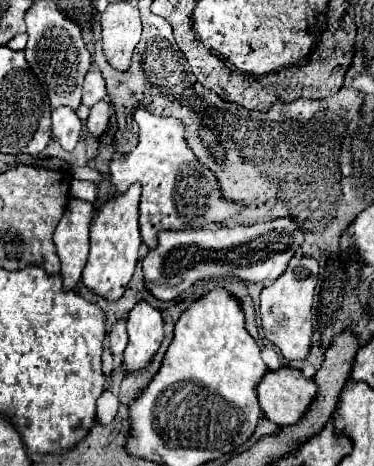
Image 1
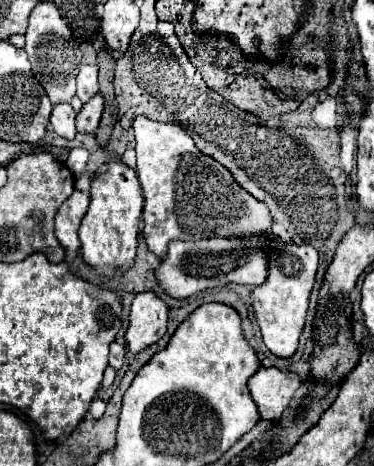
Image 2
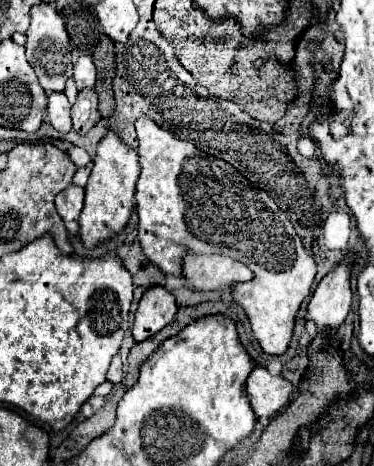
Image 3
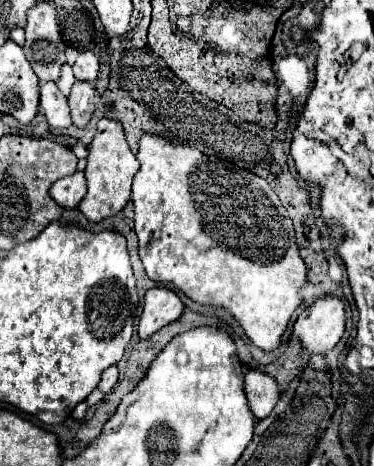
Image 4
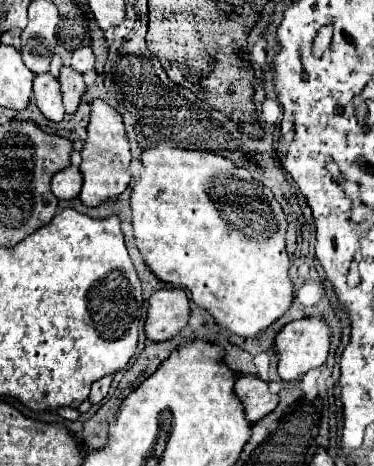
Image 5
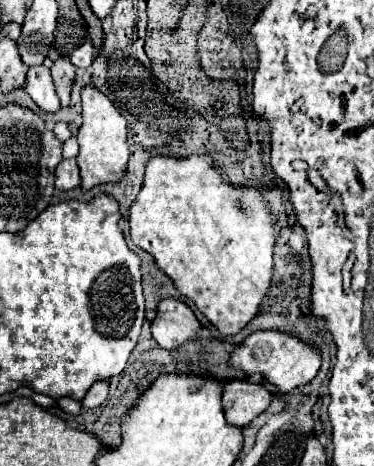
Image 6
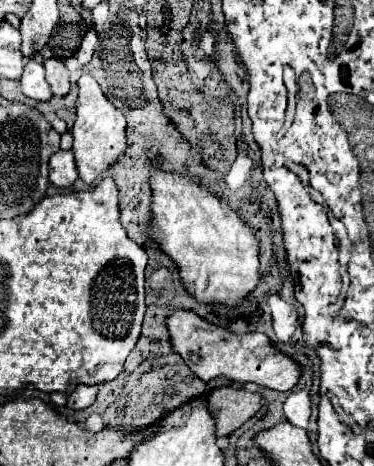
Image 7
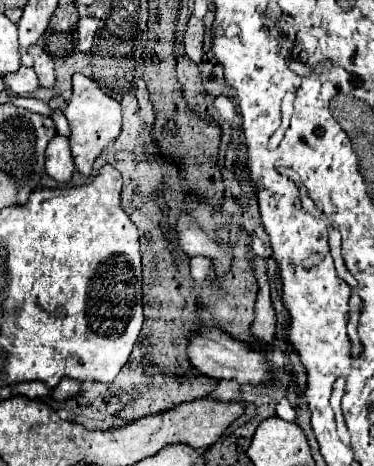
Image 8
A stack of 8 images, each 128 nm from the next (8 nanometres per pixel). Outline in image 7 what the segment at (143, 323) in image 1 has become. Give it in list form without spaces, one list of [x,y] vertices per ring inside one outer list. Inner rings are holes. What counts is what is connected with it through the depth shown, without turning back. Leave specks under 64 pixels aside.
[[[174,310],[166,320],[166,330],[172,348],[182,356],[188,368],[202,380],[212,380],[216,376],[226,376],[240,384],[256,384],[278,392],[288,392],[296,386],[302,368],[284,352],[280,352],[266,334],[248,332],[232,334],[224,328],[208,324],[204,318],[188,310]]]

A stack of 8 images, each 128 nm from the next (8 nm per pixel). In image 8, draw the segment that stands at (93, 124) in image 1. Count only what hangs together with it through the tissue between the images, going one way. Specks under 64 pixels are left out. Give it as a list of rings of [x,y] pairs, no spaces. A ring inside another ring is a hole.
[[[40,46],[28,48],[28,54],[34,58],[34,70],[40,78],[40,86],[54,88],[56,86],[56,68],[54,68],[52,58],[48,58],[48,54]]]

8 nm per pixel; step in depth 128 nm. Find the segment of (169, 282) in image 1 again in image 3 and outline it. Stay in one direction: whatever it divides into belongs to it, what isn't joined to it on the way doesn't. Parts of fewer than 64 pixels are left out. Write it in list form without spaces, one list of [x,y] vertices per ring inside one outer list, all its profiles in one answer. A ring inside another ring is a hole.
[[[186,252],[182,260],[182,276],[186,284],[198,292],[230,288],[236,282],[252,280],[252,270],[224,254]]]

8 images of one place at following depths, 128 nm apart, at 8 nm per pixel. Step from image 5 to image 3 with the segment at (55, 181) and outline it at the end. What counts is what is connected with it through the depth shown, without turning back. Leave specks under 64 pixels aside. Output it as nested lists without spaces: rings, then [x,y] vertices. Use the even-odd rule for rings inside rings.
[[[70,186],[56,196],[56,210],[66,224],[68,234],[78,234],[78,216],[84,204],[84,188]]]

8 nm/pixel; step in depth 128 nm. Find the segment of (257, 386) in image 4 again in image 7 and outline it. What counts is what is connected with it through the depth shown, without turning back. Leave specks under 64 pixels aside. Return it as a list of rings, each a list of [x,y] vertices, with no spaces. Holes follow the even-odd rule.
[[[216,388],[208,396],[208,408],[216,418],[216,434],[228,436],[262,408],[262,394],[244,388]]]

